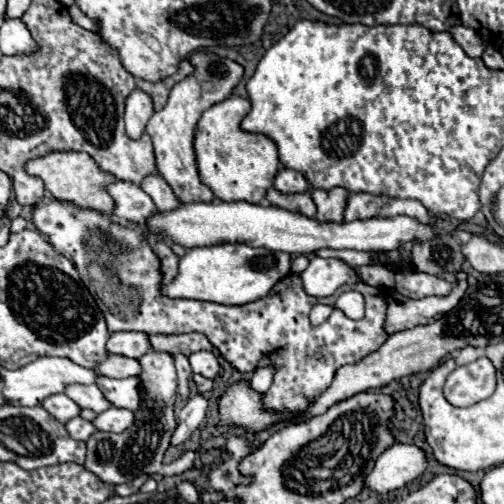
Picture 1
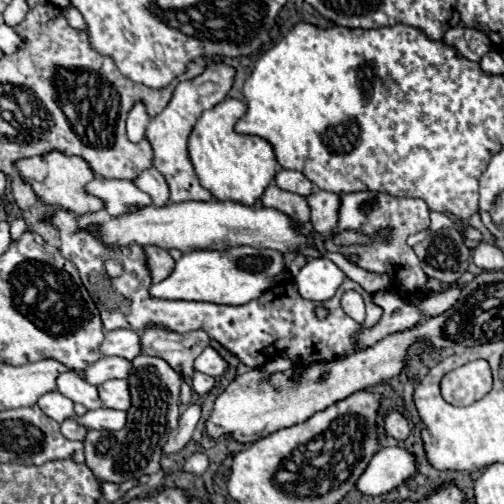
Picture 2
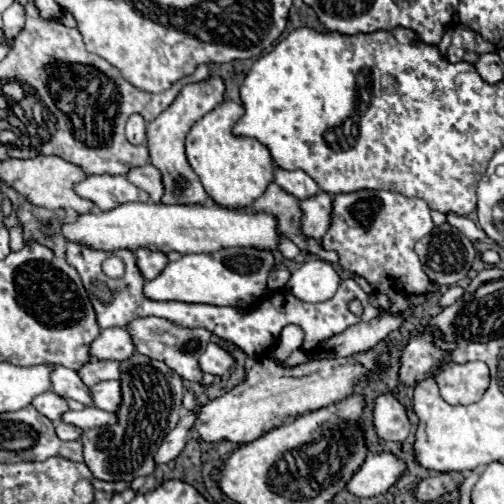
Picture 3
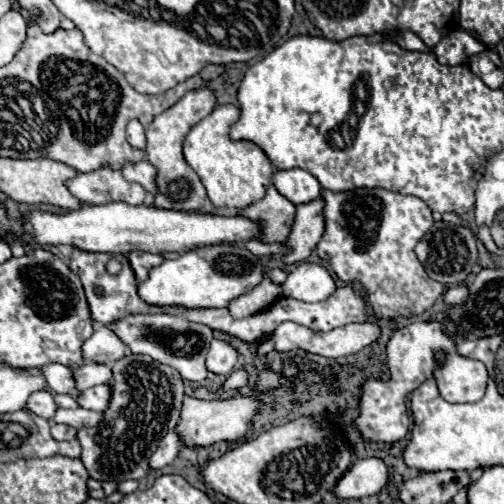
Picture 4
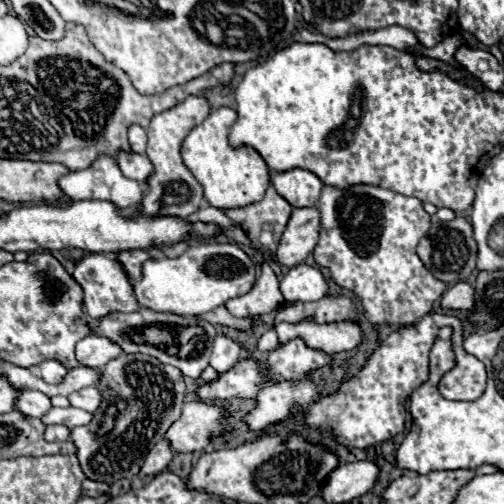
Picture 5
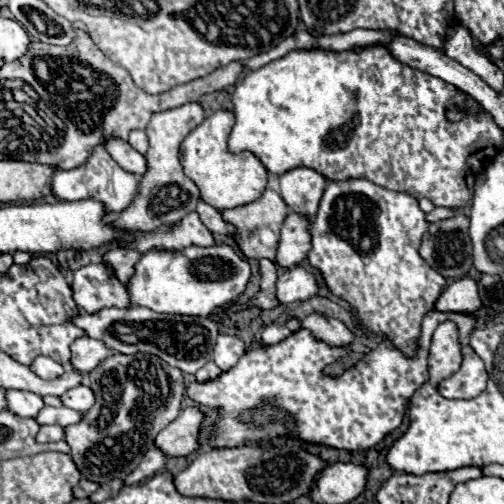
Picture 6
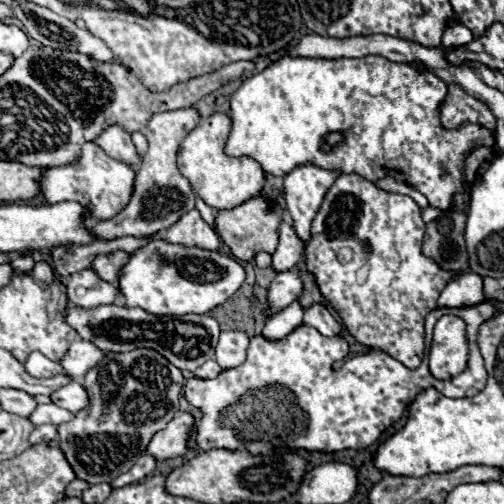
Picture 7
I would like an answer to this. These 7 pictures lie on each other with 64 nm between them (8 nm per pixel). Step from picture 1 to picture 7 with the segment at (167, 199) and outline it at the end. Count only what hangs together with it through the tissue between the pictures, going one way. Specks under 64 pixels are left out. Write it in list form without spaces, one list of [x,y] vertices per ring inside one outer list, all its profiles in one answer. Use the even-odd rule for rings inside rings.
[[[112,124],[106,126],[96,138],[94,144],[98,144],[108,156],[122,160],[126,164],[134,164],[138,160],[136,148],[132,144],[132,136],[130,132],[126,132],[120,124]]]

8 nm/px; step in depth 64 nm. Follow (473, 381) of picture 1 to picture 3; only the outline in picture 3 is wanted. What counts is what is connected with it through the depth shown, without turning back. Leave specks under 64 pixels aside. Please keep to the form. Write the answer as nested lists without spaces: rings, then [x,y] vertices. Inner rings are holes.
[[[424,328],[422,332],[412,330],[408,334],[406,346],[400,354],[400,370],[398,370],[398,380],[402,386],[416,386],[424,378],[434,376],[438,382],[438,388],[442,392],[442,398],[448,404],[474,404],[478,402],[486,388],[488,388],[488,366],[484,362],[466,362],[466,364],[456,364],[450,360],[450,352],[442,350],[436,344],[436,336],[432,330]]]

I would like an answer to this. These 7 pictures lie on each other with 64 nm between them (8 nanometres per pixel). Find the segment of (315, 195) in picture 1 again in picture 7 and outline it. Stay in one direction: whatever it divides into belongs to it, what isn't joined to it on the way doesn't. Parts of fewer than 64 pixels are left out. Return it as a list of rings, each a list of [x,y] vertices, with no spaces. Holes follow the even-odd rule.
[[[282,222],[278,228],[278,248],[272,254],[272,270],[284,272],[296,268],[304,260],[304,244],[292,230],[288,222]]]

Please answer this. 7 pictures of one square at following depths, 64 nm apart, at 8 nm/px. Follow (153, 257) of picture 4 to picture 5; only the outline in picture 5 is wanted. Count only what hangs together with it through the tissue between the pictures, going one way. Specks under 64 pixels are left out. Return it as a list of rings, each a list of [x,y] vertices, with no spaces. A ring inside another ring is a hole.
[[[122,250],[122,252],[116,252],[116,260],[122,264],[122,268],[128,274],[130,282],[136,282],[140,278],[140,264],[144,260],[148,260],[148,258],[150,256],[144,250]]]

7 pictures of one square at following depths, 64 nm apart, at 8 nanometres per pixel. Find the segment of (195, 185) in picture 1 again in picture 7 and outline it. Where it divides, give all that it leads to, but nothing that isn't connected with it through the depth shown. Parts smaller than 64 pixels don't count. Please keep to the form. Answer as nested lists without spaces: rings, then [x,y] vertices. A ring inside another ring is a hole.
[[[182,108],[174,112],[160,112],[154,114],[144,130],[144,136],[148,138],[148,152],[142,158],[142,166],[136,172],[134,178],[134,192],[128,202],[128,206],[116,214],[114,218],[100,222],[100,220],[86,220],[84,226],[86,230],[96,238],[96,240],[116,240],[124,236],[152,236],[160,230],[168,230],[180,216],[188,210],[194,208],[194,190],[190,188],[190,182],[180,174],[176,166],[176,152],[180,142],[188,136],[188,132],[198,124],[200,116],[194,108]]]

